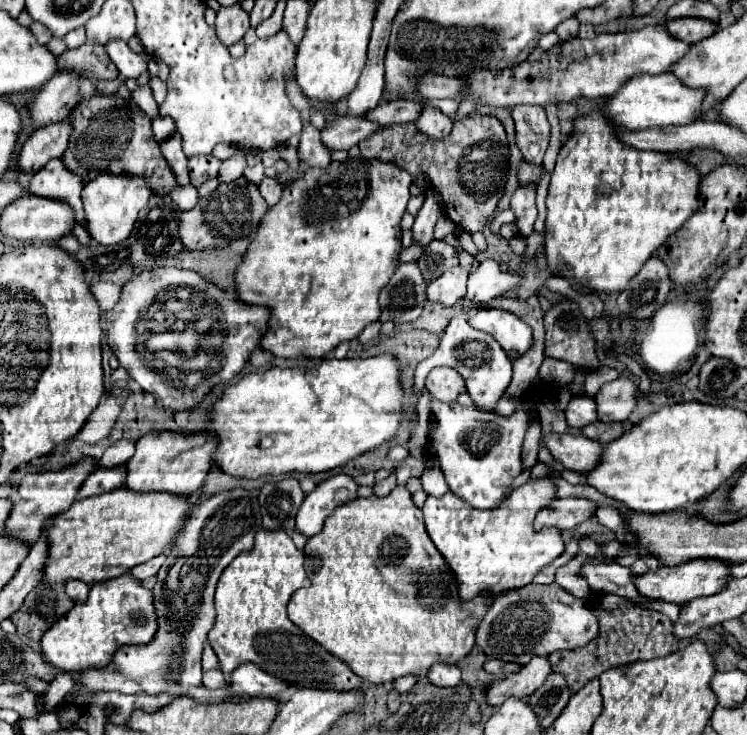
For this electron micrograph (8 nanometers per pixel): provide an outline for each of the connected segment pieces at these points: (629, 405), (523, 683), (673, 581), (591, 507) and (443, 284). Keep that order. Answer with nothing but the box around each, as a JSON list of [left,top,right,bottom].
[[595,377,639,421],[487,657,551,707],[635,559,731,605],[535,499,595,531],[427,267,467,305]]

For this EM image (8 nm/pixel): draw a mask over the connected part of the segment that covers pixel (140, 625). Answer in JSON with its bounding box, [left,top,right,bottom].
[41,573,157,671]

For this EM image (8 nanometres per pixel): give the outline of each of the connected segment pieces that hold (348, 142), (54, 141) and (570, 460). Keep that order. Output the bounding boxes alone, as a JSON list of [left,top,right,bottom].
[[321,117,381,149],[17,117,71,171],[545,435,603,473]]

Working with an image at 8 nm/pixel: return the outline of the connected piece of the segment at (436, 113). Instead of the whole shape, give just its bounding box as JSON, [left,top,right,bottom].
[415,107,453,139]

